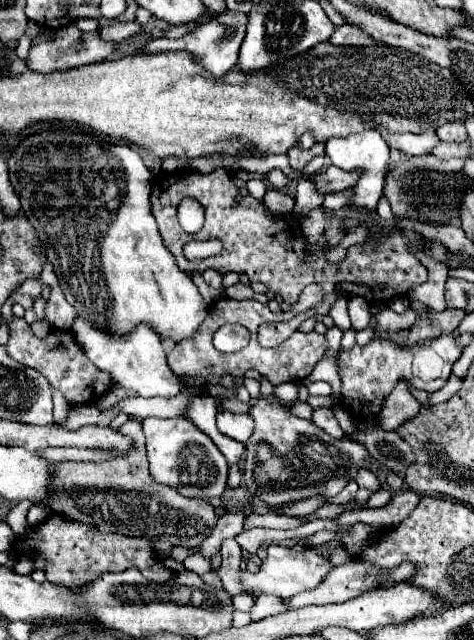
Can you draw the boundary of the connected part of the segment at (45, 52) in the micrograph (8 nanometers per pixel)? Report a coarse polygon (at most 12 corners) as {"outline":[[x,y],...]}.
{"outline":[[73,24],[55,40],[35,42],[27,66],[35,72],[79,68],[105,60],[113,42]]}

